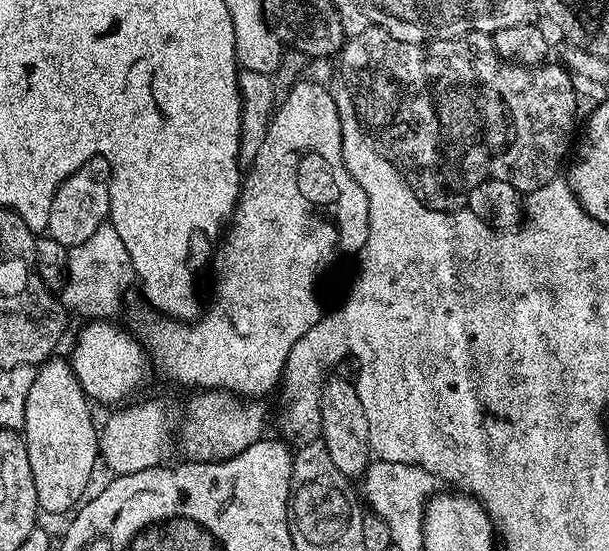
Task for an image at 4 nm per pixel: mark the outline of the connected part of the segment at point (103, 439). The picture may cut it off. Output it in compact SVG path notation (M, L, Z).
M148 400L131 406L124 408L129 408L128 410L110 415L104 424L101 423L98 430L99 459L116 476L133 474L161 465L167 459L165 457L171 448L174 448L173 441L164 438L164 432L160 428L160 413L164 410L160 401Z

